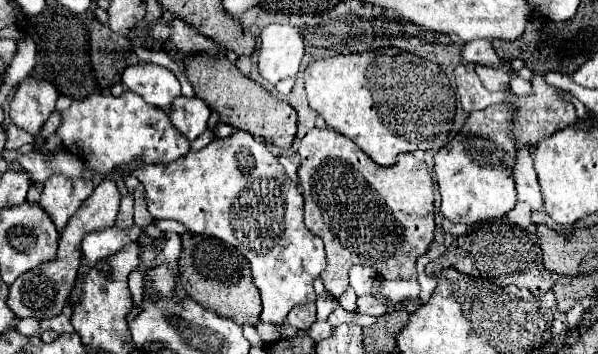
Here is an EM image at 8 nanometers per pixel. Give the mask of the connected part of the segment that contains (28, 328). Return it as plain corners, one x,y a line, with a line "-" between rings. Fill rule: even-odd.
26,318
26,320
18,320
18,326
16,326
16,330
20,332
20,334
24,334
24,336
36,336
36,332
38,332
38,328
40,328
40,320
30,320
30,318

